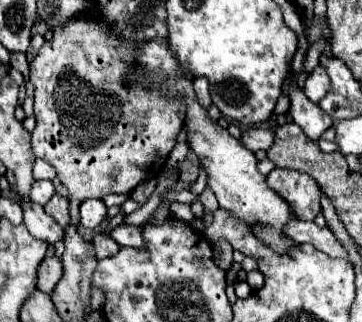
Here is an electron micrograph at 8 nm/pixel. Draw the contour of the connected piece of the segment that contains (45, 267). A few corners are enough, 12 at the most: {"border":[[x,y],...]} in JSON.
{"border":[[45,257],[37,269],[37,287],[51,293],[59,283],[61,261]]}

